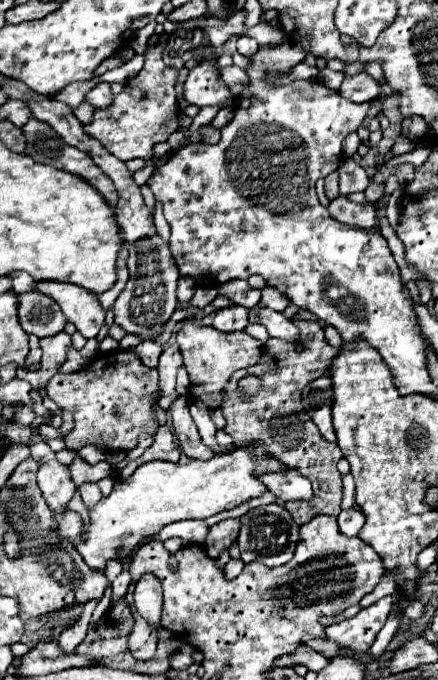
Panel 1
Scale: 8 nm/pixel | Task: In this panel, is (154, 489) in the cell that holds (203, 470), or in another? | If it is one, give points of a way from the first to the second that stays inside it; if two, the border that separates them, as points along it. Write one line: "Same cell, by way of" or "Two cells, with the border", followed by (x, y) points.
Same cell, by way of (178, 491)

